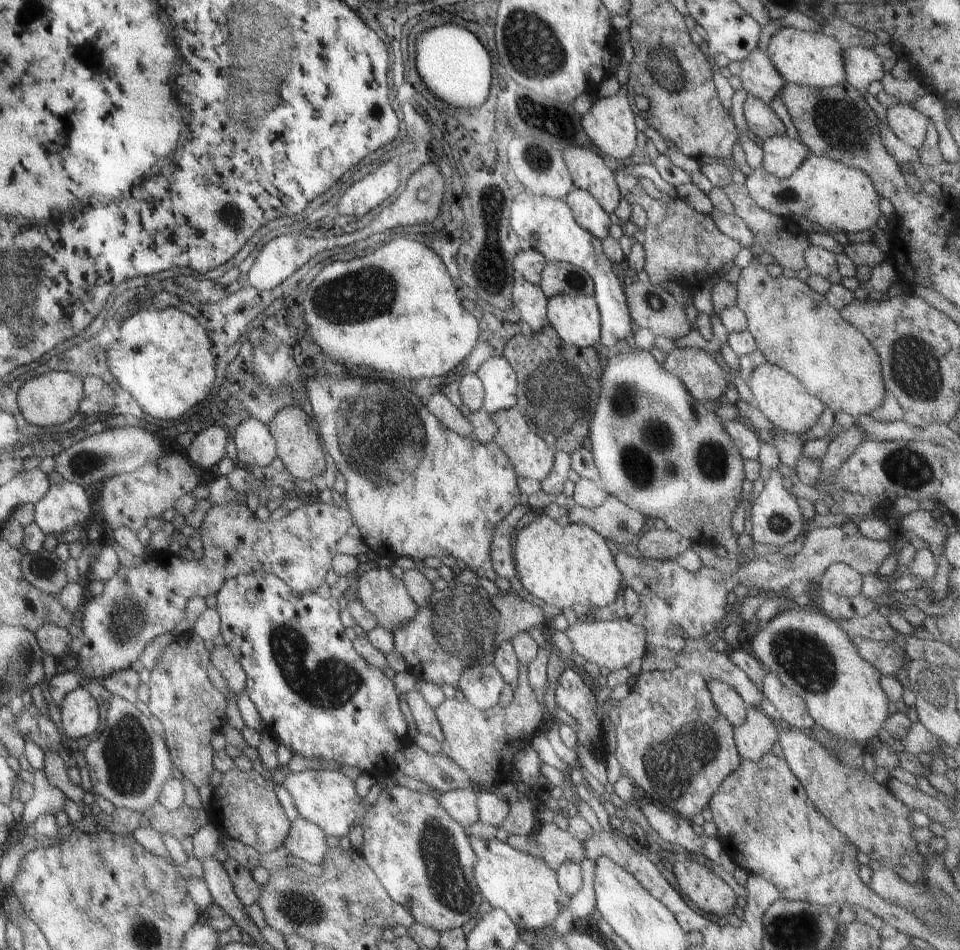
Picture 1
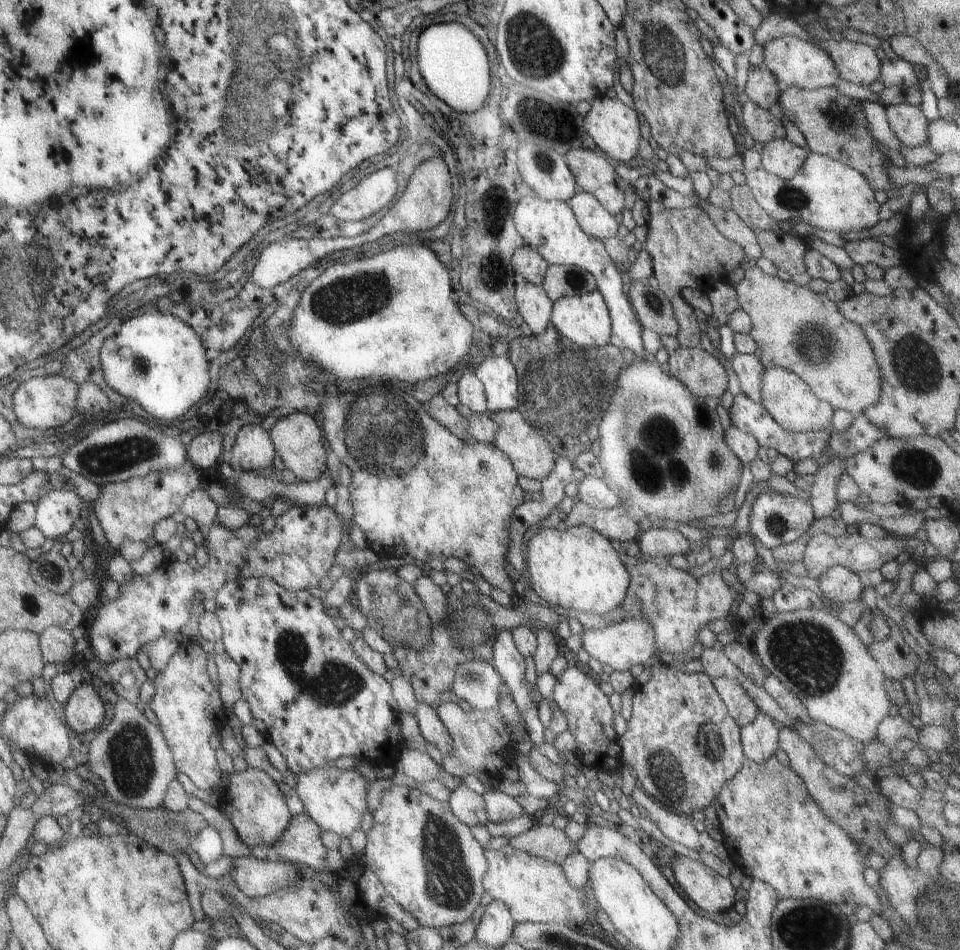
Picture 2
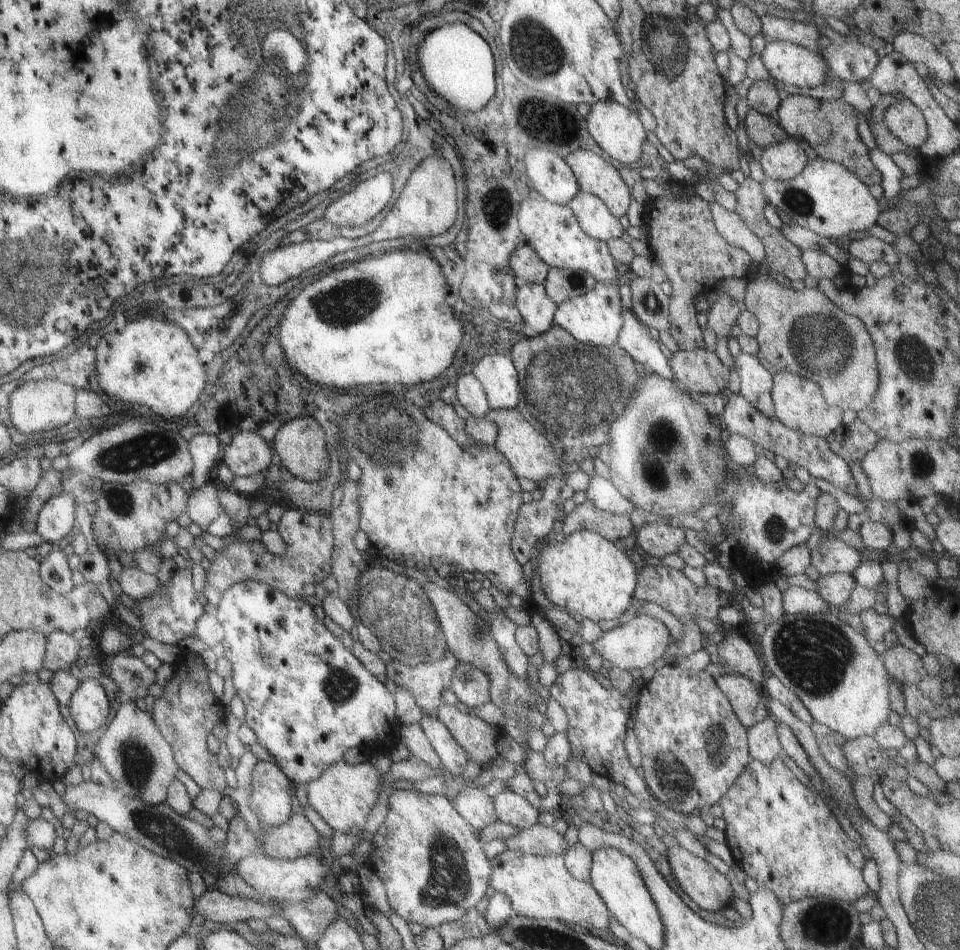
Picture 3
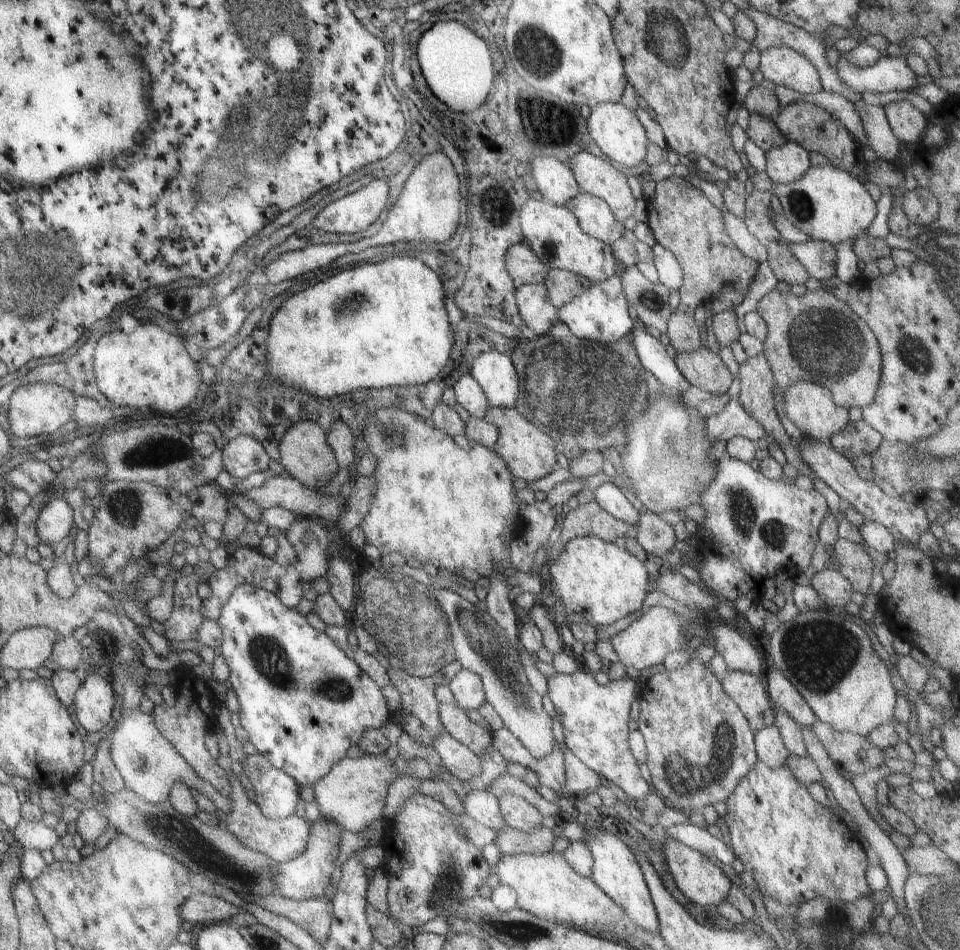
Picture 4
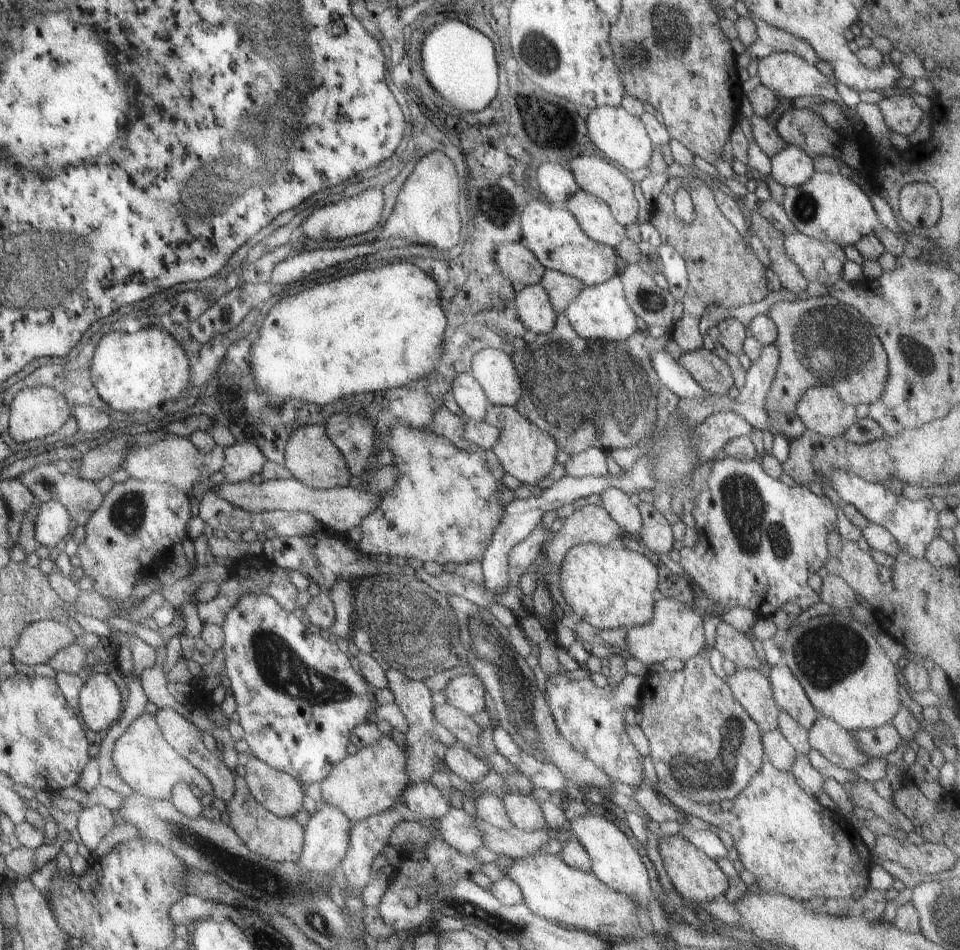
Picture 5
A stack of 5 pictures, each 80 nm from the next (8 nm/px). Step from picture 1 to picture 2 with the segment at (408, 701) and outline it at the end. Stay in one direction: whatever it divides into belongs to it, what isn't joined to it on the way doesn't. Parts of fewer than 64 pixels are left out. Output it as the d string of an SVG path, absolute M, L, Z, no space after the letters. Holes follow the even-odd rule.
M416 701L415 718L421 736L429 744L435 746L442 756L452 751L452 740L446 728L437 718L436 712L425 703Z

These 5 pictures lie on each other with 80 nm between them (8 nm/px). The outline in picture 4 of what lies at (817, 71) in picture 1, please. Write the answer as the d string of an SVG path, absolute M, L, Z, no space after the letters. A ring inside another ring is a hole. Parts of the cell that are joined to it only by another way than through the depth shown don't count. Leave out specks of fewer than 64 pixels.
M771 47L759 54L758 70L764 82L800 93L822 90L815 67L802 54L787 47Z

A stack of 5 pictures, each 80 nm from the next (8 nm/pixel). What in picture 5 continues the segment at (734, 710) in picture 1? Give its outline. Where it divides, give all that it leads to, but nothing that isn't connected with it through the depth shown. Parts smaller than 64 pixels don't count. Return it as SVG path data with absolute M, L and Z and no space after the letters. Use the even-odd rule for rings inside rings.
M737 669L724 681L760 733L776 728L779 710L774 703L768 678L761 669Z

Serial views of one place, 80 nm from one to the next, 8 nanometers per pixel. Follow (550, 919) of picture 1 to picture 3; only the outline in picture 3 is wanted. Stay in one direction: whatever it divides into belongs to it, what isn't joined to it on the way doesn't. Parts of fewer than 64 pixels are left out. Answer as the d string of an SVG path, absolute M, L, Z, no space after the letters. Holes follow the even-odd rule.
M503 849L490 860L490 867L488 885L493 888L494 892L502 892L510 898L511 910L516 915L534 919L557 919L563 923L573 924L573 926L581 926L593 933L597 930L609 931L607 926L614 919L613 915L588 881L582 881L570 875L570 872L564 867L562 855L539 856Z

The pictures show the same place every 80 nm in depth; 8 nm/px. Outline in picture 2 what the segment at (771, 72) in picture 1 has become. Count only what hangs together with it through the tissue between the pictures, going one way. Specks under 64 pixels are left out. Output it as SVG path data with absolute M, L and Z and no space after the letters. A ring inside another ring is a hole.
M760 65L760 68L748 68L748 79L744 93L747 100L754 102L759 108L768 110L775 102L782 88L779 82L775 83L775 77Z

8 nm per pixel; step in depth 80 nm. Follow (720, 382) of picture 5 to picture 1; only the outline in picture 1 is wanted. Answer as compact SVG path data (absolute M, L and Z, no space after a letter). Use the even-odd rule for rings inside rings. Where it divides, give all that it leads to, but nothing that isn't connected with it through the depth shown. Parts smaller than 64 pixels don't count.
M673 347L664 355L663 368L673 373L687 392L701 402L713 400L717 403L719 396L726 390L725 372L700 348Z

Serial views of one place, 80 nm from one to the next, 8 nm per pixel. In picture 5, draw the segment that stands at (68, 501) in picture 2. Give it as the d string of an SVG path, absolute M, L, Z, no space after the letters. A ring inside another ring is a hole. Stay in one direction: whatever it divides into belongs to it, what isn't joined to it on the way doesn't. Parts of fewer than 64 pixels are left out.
M45 501L38 505L34 516L34 539L47 548L66 538L71 521L59 501Z

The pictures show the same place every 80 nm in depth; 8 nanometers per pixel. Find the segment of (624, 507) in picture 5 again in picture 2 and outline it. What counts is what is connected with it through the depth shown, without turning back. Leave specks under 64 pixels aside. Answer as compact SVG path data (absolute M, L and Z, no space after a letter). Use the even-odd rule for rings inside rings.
M585 475L577 483L576 496L596 509L608 509L621 504L619 497L603 482L603 479Z

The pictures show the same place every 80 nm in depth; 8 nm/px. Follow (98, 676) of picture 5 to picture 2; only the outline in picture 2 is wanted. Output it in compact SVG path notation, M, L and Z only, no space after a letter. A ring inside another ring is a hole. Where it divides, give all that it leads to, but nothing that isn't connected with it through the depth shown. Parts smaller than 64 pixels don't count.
M83 681L64 702L65 722L77 734L96 729L103 722L103 701L95 687Z

